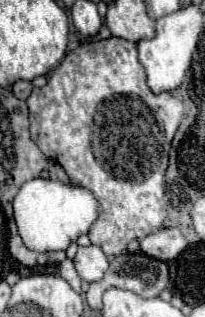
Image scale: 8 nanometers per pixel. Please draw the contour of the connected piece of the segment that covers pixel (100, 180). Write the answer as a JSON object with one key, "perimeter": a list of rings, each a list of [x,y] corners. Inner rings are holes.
{"perimeter":[[[107,38],[107,40],[99,40],[99,42],[81,44],[79,48],[71,50],[71,52],[65,56],[65,60],[49,74],[49,80],[47,80],[47,84],[45,84],[43,88],[31,92],[31,96],[27,98],[27,106],[29,106],[29,120],[31,120],[31,140],[35,142],[35,120],[37,120],[37,124],[41,124],[41,126],[39,126],[39,136],[37,136],[37,146],[39,146],[39,150],[41,150],[47,158],[57,160],[57,162],[63,166],[63,170],[67,172],[69,180],[71,180],[73,184],[77,184],[77,186],[83,186],[83,188],[91,190],[93,196],[95,196],[95,200],[99,202],[101,212],[99,212],[97,220],[95,220],[95,222],[91,224],[91,228],[89,228],[91,244],[99,246],[107,256],[117,256],[117,254],[121,254],[121,252],[127,248],[127,244],[129,244],[131,240],[143,240],[145,236],[153,234],[153,232],[157,232],[157,230],[163,227],[172,227],[175,224],[175,220],[172,216],[167,217],[165,170],[167,170],[167,160],[171,158],[171,152],[173,152],[173,144],[171,149],[171,140],[173,140],[173,136],[175,136],[175,132],[177,132],[177,126],[179,126],[179,122],[181,122],[181,118],[183,118],[183,102],[181,102],[179,98],[175,98],[171,92],[159,92],[159,94],[151,92],[151,88],[147,86],[145,68],[141,66],[141,62],[139,62],[139,58],[137,58],[137,44],[135,44],[135,42],[121,40],[121,38]],[[109,108],[119,110],[119,118],[115,118],[115,124],[111,124],[111,126],[107,128],[107,122],[109,122],[107,118],[115,114],[115,112],[111,112]],[[107,150],[113,150],[113,164],[115,164],[115,166],[111,168],[111,172],[103,170],[103,166],[101,166],[101,162],[99,162],[99,158],[105,158],[105,154],[109,154]]]}

